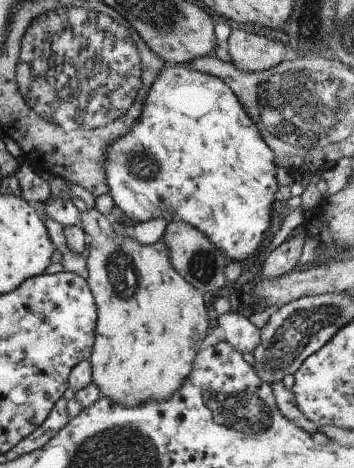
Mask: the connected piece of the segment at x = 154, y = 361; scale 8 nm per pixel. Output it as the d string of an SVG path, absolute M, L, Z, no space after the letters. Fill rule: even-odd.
M94 208L82 211L79 221L89 243L84 255L85 281L96 311L94 343L87 359L91 366L91 381L98 387L100 396L122 406L133 407L147 400L166 400L188 376L200 341L206 335L208 313L202 293L186 283L172 268L162 238L154 244L140 244L131 239L128 232L114 232L112 220Z

